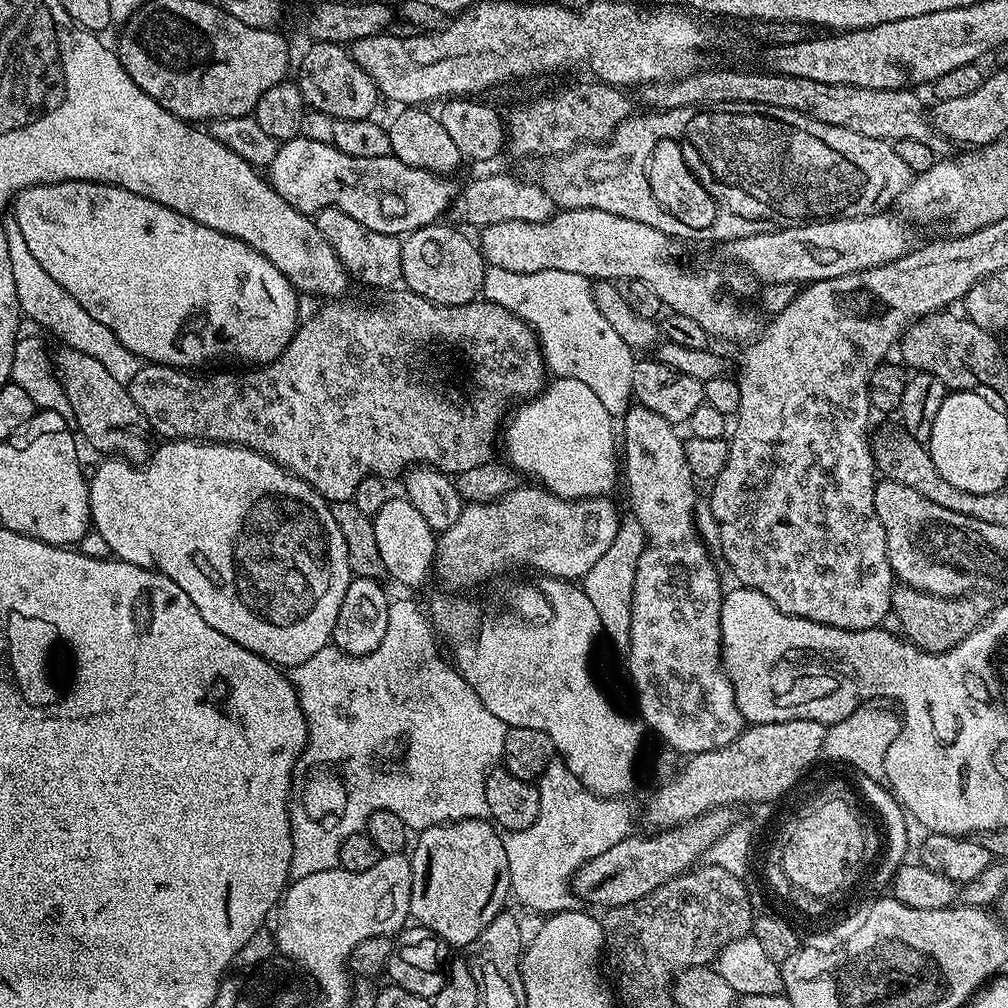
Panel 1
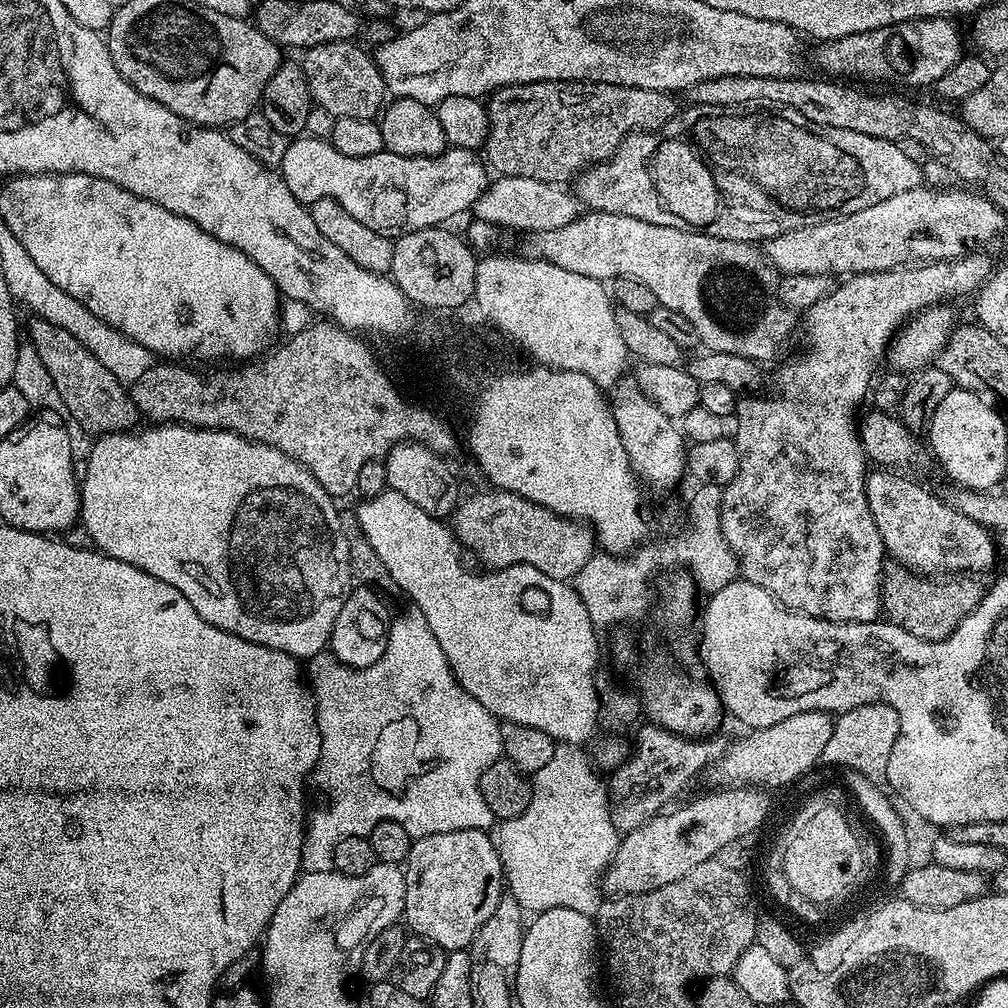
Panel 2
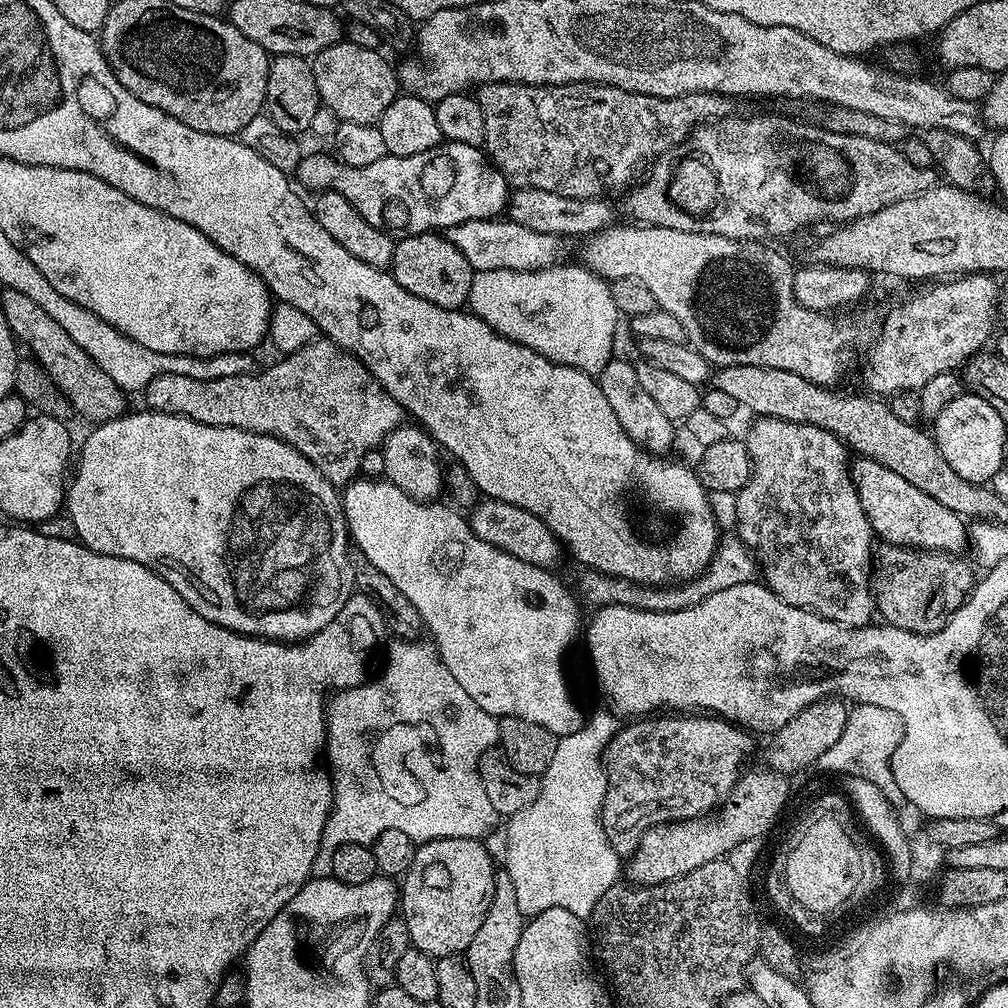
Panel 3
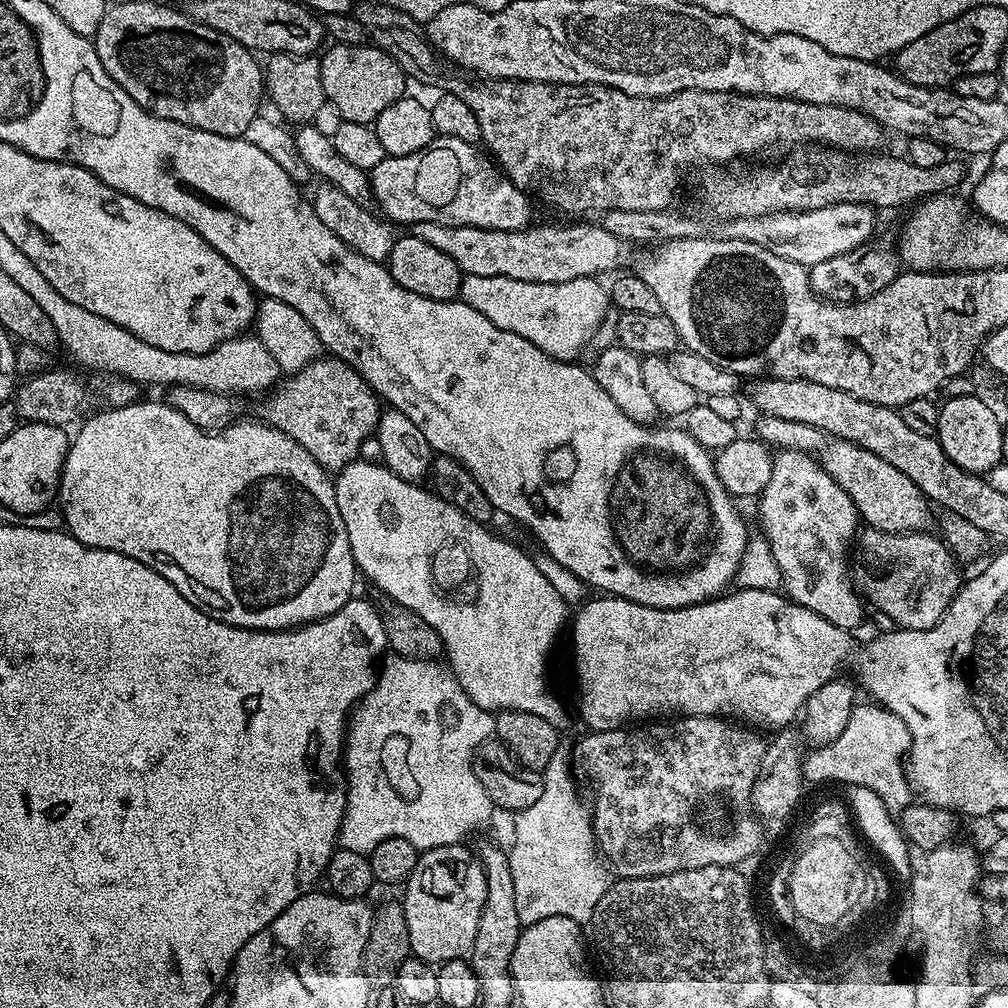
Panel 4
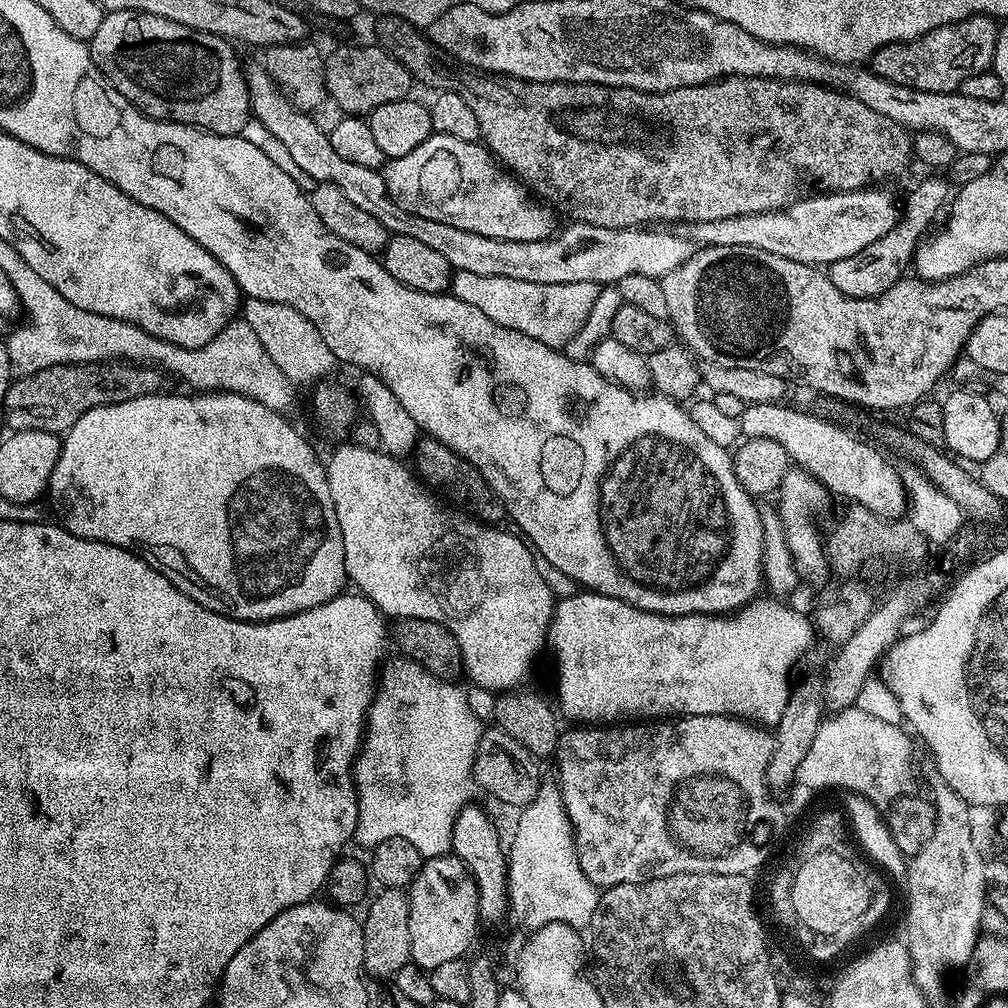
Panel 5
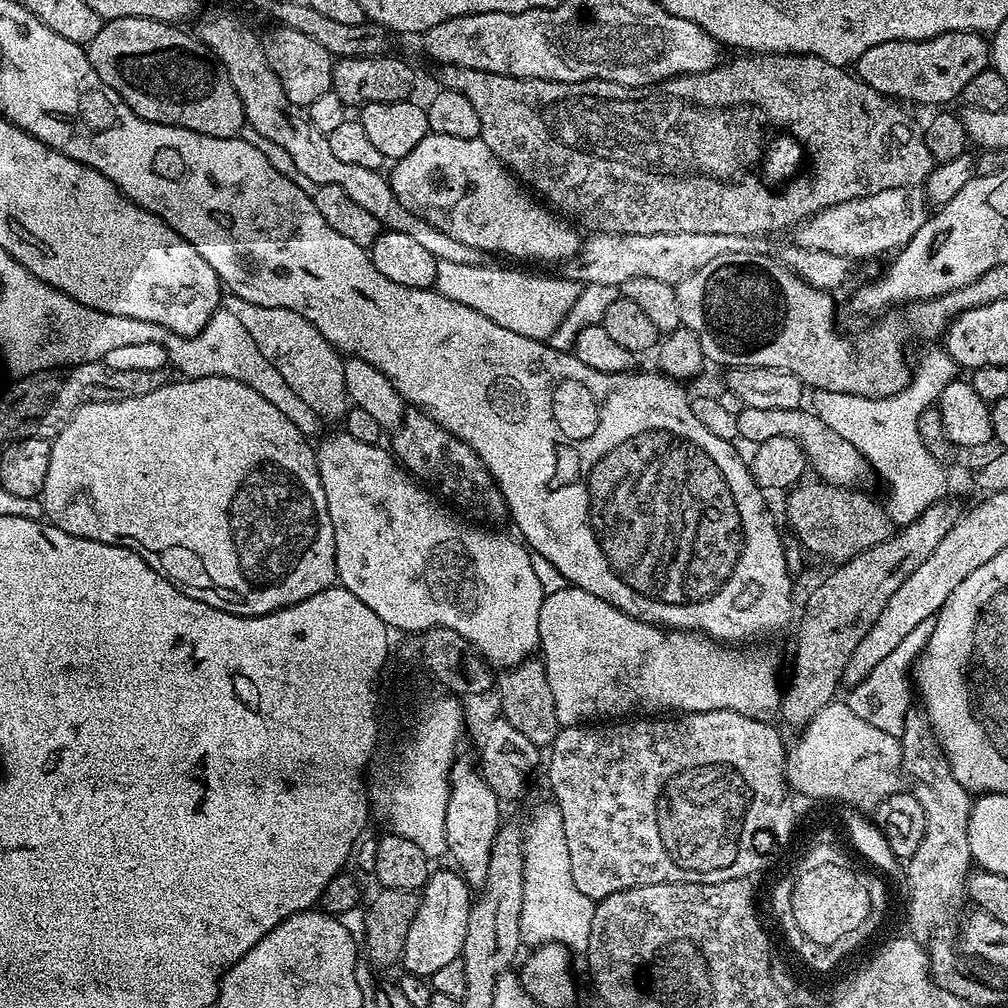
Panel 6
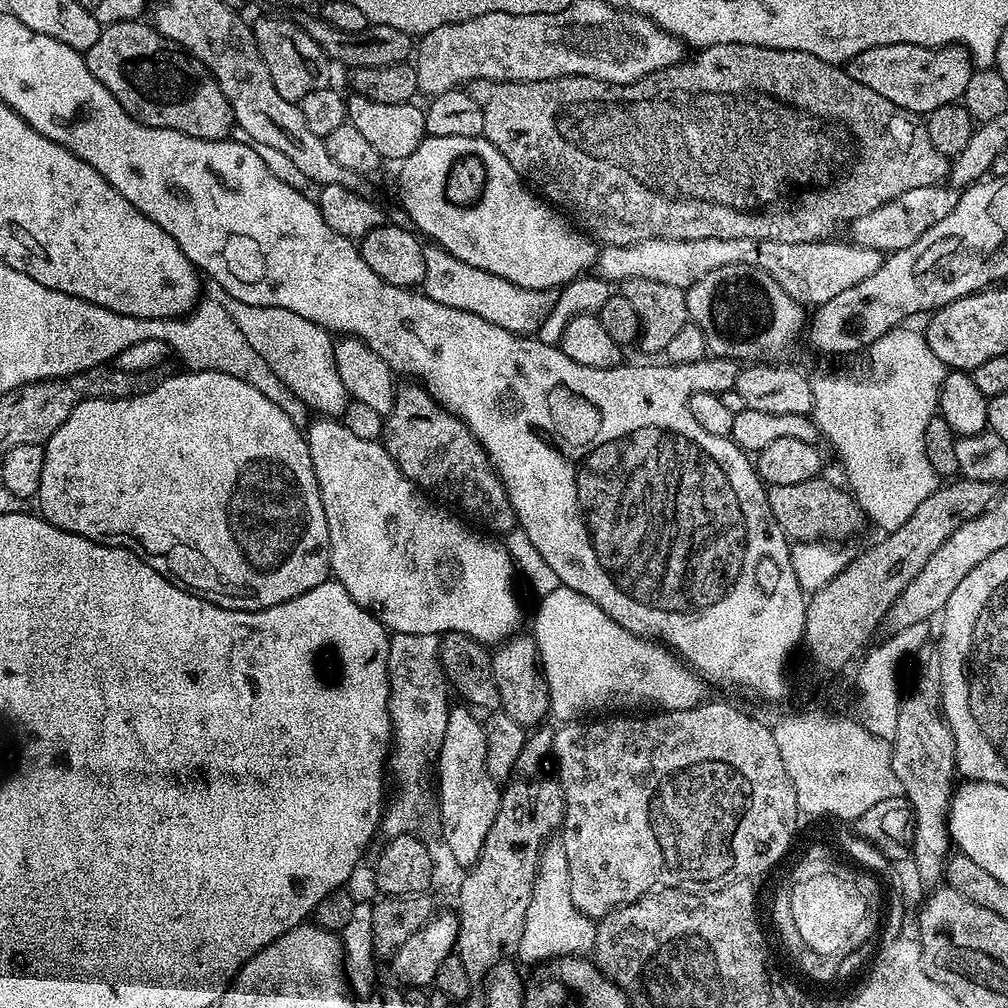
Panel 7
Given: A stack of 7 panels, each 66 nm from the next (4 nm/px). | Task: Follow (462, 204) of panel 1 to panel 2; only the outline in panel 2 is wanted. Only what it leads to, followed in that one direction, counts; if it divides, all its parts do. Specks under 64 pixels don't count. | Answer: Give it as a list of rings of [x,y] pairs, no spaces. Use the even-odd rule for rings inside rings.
[[[497,175],[478,198],[474,216],[482,222],[495,224],[497,229],[513,228],[521,234],[562,230],[562,226],[570,226],[570,222],[582,215],[580,200],[566,189],[558,184],[547,184],[538,178]]]

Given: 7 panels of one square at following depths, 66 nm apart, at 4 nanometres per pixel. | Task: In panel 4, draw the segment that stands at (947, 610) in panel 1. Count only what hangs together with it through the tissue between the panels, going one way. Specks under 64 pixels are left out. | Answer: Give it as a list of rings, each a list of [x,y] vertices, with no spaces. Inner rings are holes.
[[[865,527],[850,552],[850,571],[863,599],[886,619],[893,620],[897,629],[932,628],[944,617],[962,587],[961,565],[952,549],[939,535],[928,534],[924,530],[887,532]]]

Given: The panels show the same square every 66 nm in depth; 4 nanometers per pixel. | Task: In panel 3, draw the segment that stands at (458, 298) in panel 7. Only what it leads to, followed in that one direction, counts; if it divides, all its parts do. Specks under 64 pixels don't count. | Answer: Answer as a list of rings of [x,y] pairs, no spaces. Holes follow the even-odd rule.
[[[578,264],[564,267],[543,268],[533,272],[482,270],[475,273],[470,282],[467,307],[498,334],[550,358],[555,364],[577,368],[596,378],[606,362],[613,359],[612,343],[616,340],[616,323],[621,323],[622,317],[614,306],[614,294],[609,281]]]

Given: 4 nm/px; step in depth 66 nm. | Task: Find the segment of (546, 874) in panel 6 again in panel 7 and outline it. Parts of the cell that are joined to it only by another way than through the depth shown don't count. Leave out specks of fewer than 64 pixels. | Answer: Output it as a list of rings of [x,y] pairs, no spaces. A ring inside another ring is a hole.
[[[549,842],[540,856],[534,894],[526,909],[526,926],[522,926],[522,942],[518,953],[521,965],[540,966],[556,956],[588,956],[596,947],[596,924],[593,917],[582,914],[570,898],[570,870],[566,866],[563,843]]]

